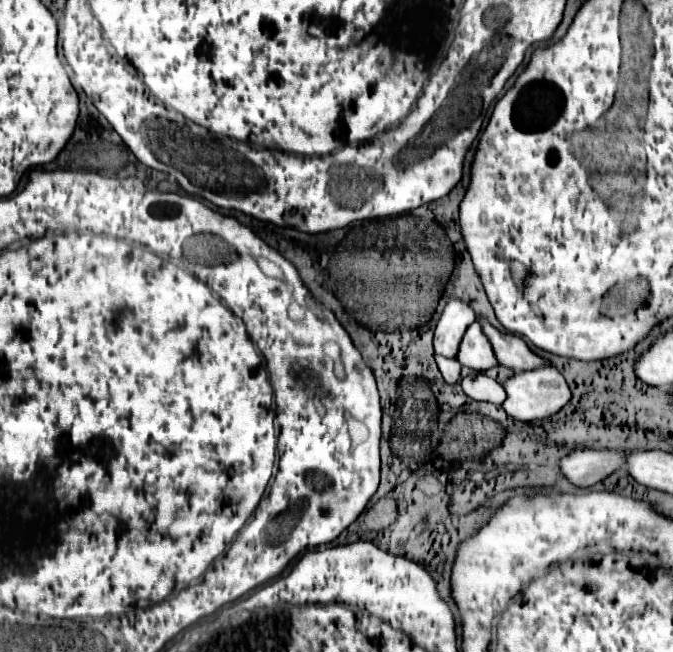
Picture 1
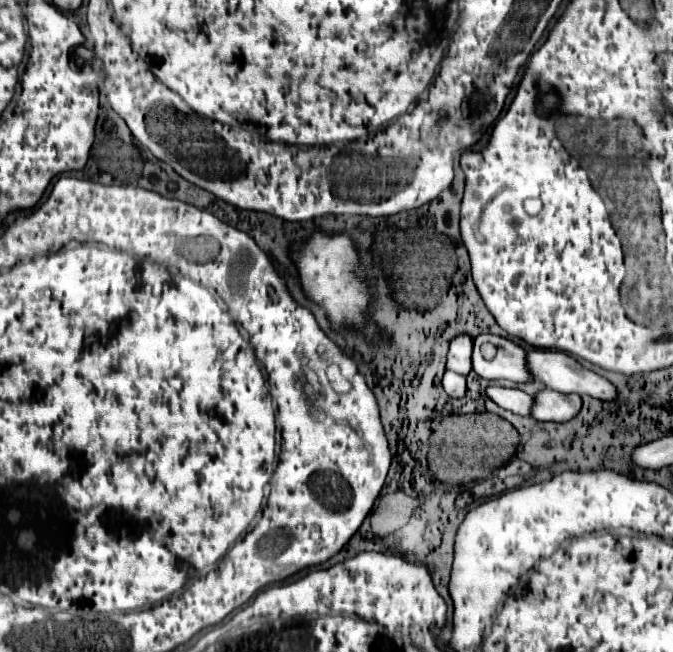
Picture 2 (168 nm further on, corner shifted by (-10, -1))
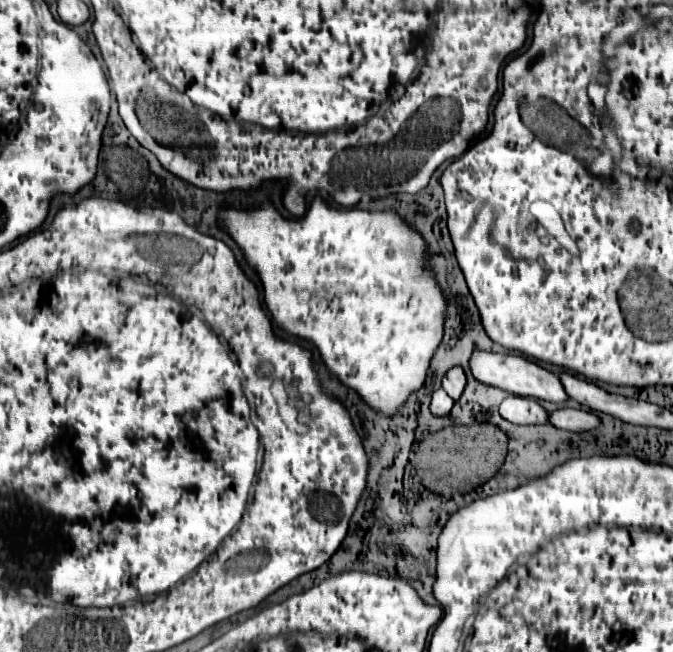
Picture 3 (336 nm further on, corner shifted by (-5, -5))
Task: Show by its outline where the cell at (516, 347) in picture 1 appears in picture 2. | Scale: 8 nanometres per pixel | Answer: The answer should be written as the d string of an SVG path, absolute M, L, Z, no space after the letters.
M531 350L531 352L527 352L527 362L529 362L531 374L551 390L565 392L565 394L573 392L573 394L579 394L579 396L591 396L591 398L597 398L597 400L603 400L603 402L611 402L611 400L617 398L617 388L609 380L605 380L599 374L583 368L577 360L573 360L571 356L567 356L563 352Z

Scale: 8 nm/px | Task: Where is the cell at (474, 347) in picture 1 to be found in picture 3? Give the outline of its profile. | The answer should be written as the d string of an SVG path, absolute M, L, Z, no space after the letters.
M476 350L470 356L470 370L472 370L472 376L478 382L482 382L486 386L506 390L506 392L516 394L516 396L548 400L548 402L554 402L554 404L560 404L560 402L568 400L568 396L566 396L566 392L562 388L562 382L554 372L550 372L550 370L538 366L536 362L526 360L524 356L518 356L518 354L498 354L498 352Z

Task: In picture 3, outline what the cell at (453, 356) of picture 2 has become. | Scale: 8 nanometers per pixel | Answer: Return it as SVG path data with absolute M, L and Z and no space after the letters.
M452 366L444 378L442 378L442 388L450 394L450 398L458 400L462 396L462 390L466 386L466 374L462 366Z

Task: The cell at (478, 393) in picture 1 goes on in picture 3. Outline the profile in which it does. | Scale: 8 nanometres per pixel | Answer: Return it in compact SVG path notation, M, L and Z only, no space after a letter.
M508 396L500 404L500 416L512 424L546 424L546 410L532 398Z

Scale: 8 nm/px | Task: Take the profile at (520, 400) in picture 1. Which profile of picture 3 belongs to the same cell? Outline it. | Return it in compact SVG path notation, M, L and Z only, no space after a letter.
M558 408L548 414L548 422L562 430L582 432L592 430L598 426L598 416L590 410L576 410L576 408Z

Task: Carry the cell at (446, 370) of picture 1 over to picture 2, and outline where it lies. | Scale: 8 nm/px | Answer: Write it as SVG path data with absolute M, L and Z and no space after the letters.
M445 372L443 376L443 390L451 396L451 398L463 398L465 396L465 378L453 372Z

